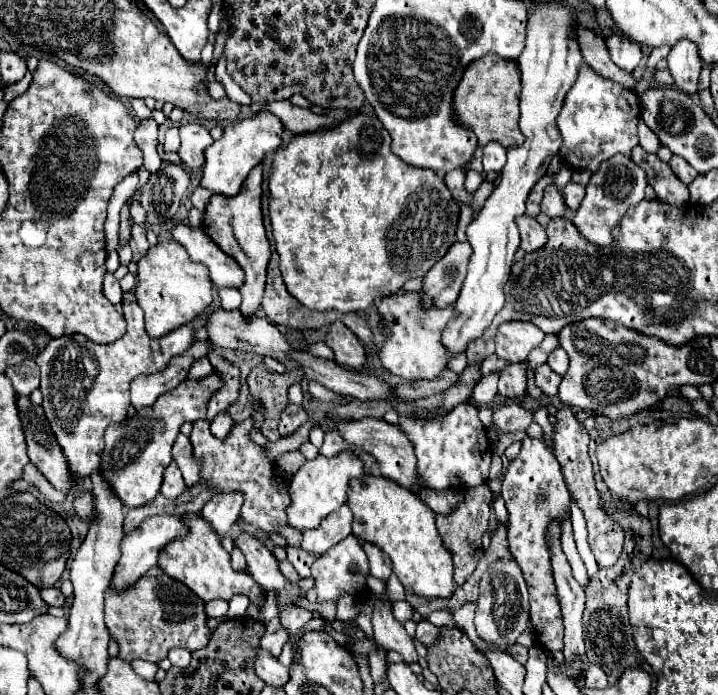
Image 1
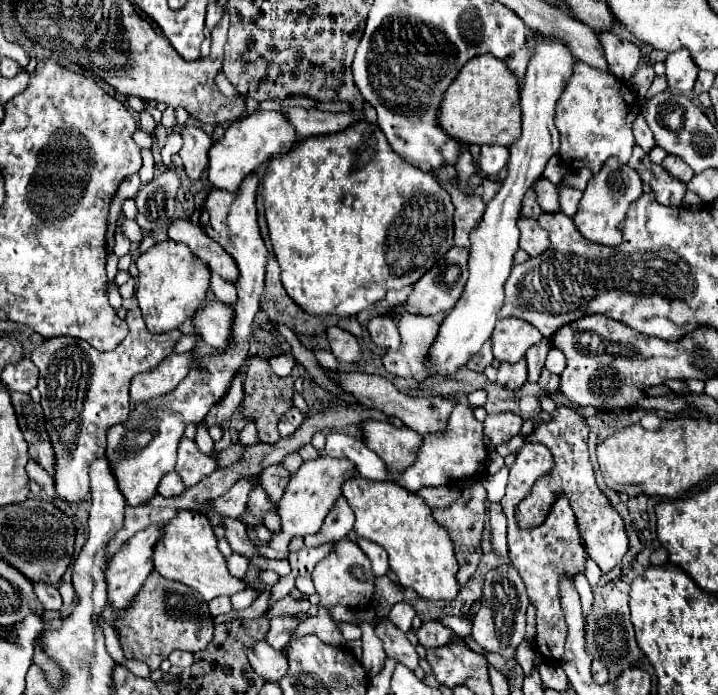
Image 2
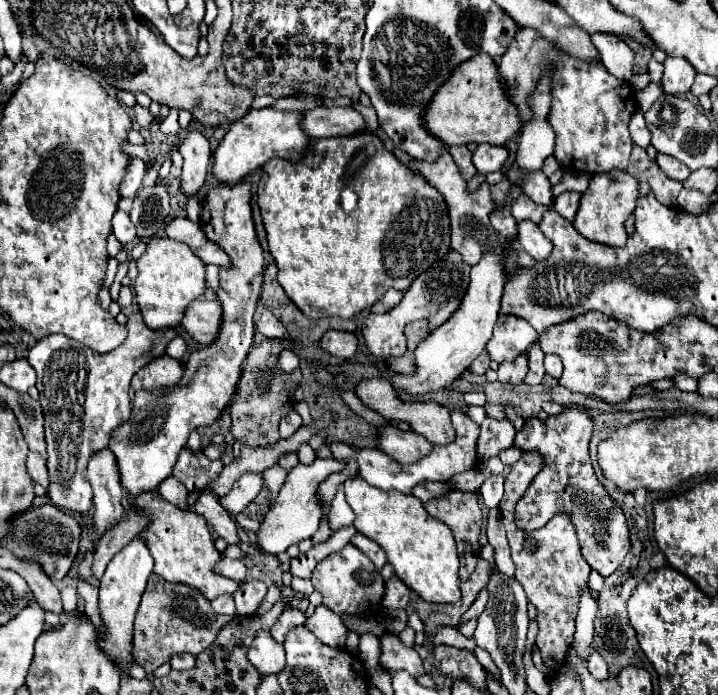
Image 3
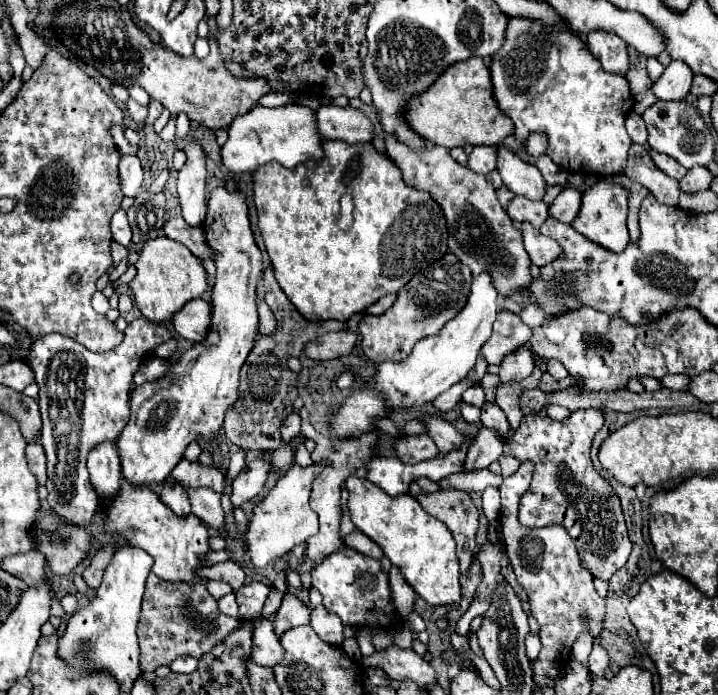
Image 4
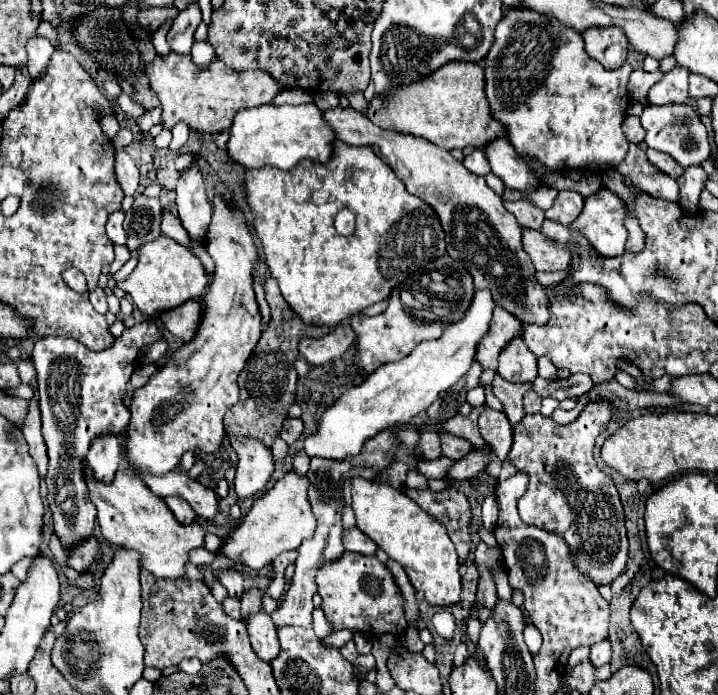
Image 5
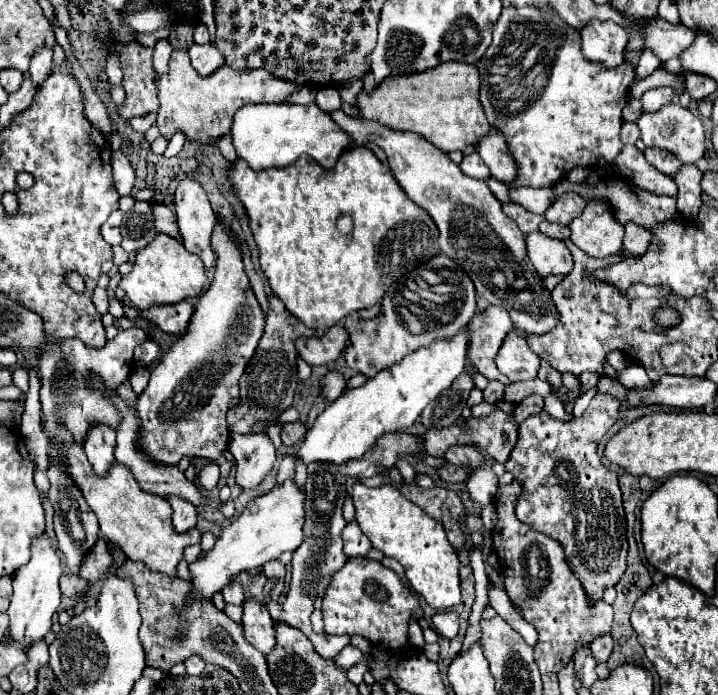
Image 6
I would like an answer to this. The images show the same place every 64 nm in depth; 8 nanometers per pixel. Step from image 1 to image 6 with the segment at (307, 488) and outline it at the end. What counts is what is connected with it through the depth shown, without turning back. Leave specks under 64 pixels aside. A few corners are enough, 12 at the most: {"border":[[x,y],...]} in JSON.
{"border":[[294,480],[250,500],[190,564],[196,596],[304,540]]}

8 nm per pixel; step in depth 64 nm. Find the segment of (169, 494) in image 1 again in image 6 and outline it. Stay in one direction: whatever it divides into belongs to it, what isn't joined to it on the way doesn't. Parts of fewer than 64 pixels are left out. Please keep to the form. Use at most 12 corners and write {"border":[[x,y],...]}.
{"border":[[170,496],[176,532],[196,526],[196,508],[190,502]]}

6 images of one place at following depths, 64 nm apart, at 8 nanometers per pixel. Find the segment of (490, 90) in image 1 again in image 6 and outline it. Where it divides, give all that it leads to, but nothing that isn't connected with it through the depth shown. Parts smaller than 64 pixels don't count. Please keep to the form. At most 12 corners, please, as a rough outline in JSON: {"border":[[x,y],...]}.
{"border":[[472,64],[388,78],[360,114],[444,152],[494,128]]}

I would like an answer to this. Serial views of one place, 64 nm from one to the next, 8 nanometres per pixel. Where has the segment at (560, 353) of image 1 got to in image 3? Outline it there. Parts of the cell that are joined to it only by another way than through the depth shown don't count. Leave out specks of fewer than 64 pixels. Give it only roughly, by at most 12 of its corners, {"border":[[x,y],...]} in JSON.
{"border":[[548,354],[546,372],[554,378],[562,376],[560,356]]}

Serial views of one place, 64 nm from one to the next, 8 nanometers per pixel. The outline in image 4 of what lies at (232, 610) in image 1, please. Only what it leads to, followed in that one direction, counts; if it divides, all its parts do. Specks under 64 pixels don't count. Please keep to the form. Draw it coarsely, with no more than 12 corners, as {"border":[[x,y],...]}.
{"border":[[250,582],[236,592],[240,618],[256,620],[262,614],[268,586]]}

